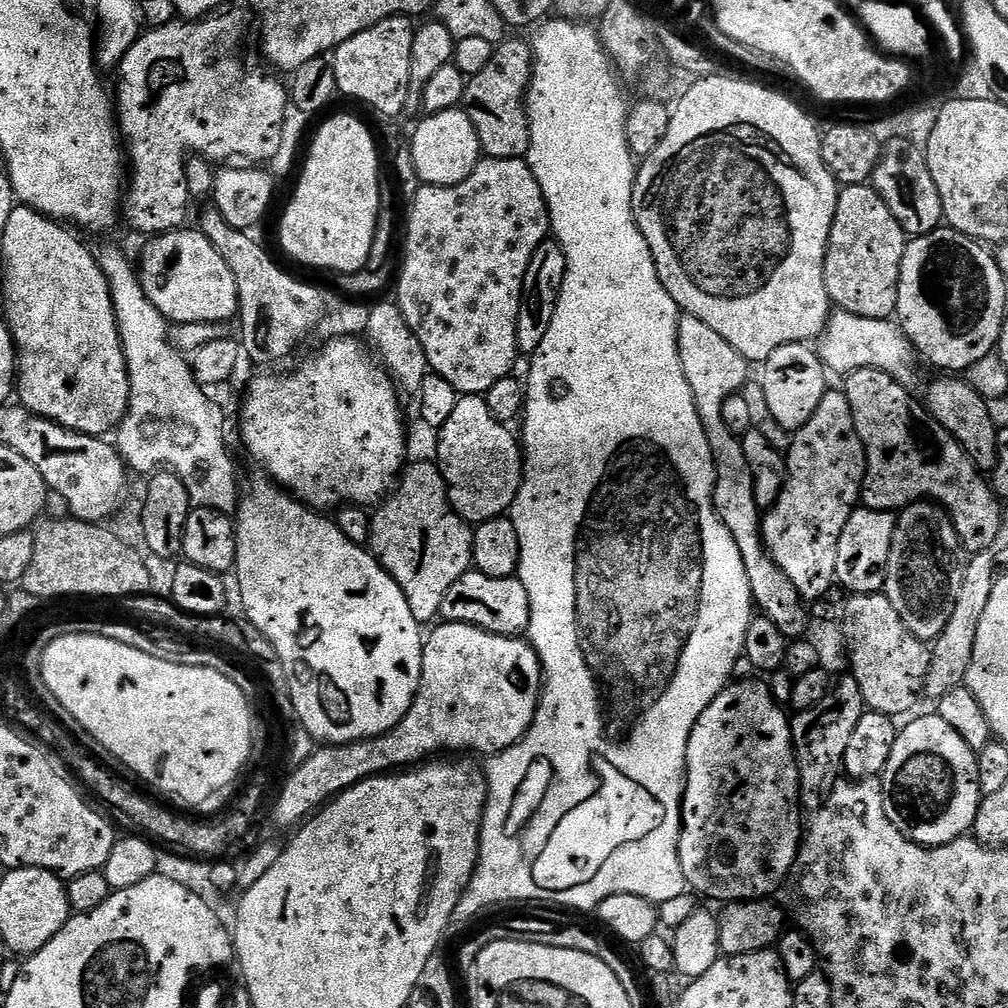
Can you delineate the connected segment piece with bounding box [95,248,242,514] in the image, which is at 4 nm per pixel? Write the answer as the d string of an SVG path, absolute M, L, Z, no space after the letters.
M104 248L95 253L98 266L108 283L112 295L112 305L116 315L116 325L120 335L120 345L124 351L124 361L130 382L128 409L114 432L114 443L125 465L133 473L155 474L161 470L173 472L186 486L193 505L215 508L225 514L235 513L241 485L236 485L236 464L224 445L224 412L207 396L206 388L196 380L192 365L185 353L170 339L170 321L146 298L140 285L137 269L116 248Z

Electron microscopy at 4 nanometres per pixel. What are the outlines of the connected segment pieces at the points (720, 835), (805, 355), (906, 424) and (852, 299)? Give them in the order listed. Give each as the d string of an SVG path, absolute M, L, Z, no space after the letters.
M740 678L735 682L729 683L727 688L719 692L715 698L706 706L706 710L702 710L702 714L696 719L696 725L692 727L692 733L688 735L688 745L684 750L684 770L682 773L682 799L680 802L680 837L676 840L676 853L678 854L678 862L682 866L682 874L684 875L684 883L697 897L709 896L712 900L720 900L719 902L731 902L733 900L758 900L768 898L773 895L772 891L776 887L783 885L788 879L788 874L792 870L792 863L796 861L796 851L800 848L802 839L802 820L800 824L800 812L802 813L802 801L800 798L800 772L796 769L796 754L792 751L792 726L789 717L784 717L785 709L777 704L776 699L772 697L767 683L760 678Z
M804 342L783 344L764 359L761 368L764 369L758 373L758 379L762 394L766 394L766 402L770 405L775 420L789 430L801 428L829 387L828 380L824 377L826 369L820 360L819 351Z
M856 368L847 373L842 391L848 396L850 410L854 414L854 426L864 443L864 481L860 483L859 503L865 508L879 512L895 513L907 504L914 504L921 498L927 498L943 506L952 518L952 524L960 539L965 553L972 554L976 540L991 542L998 538L1005 513L1000 509L1001 501L992 490L991 483L982 477L966 453L964 447L929 414L927 407L911 396L909 389L899 384L890 374L878 368Z
M871 183L843 185L824 258L829 301L841 312L875 320L889 319L898 302L898 278L905 243L904 228Z

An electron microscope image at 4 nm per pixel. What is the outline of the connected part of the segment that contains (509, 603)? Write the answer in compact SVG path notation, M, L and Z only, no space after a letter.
M469 570L461 574L446 590L442 597L439 619L450 624L472 624L475 628L499 636L519 637L528 630L530 598L526 594L526 586L522 586L516 576L490 578L490 574Z

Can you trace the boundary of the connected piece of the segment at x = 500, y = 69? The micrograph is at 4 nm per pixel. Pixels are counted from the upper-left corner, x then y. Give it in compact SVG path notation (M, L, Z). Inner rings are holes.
M505 38L493 47L490 62L482 66L481 72L467 77L462 110L478 134L480 151L485 157L493 160L527 157L530 130L526 97L528 83L532 80L532 61L532 46L527 39Z

